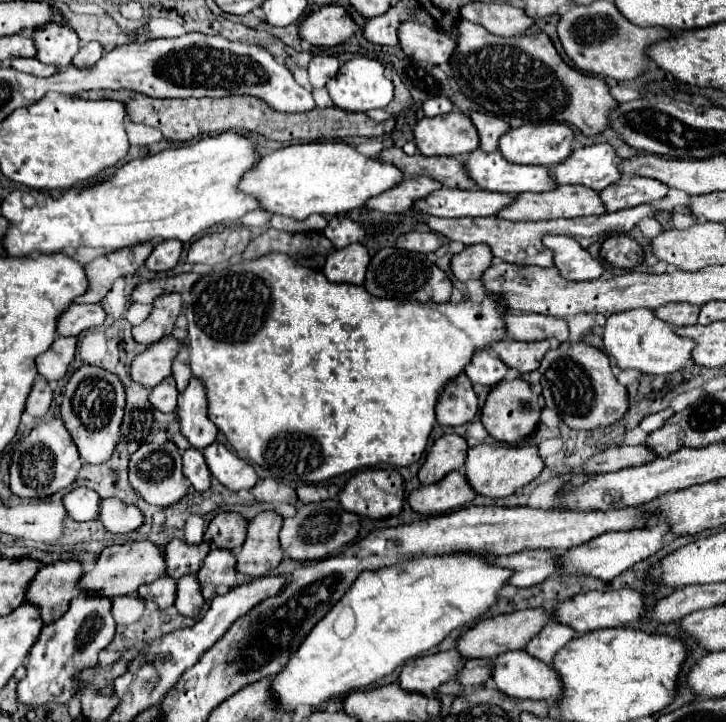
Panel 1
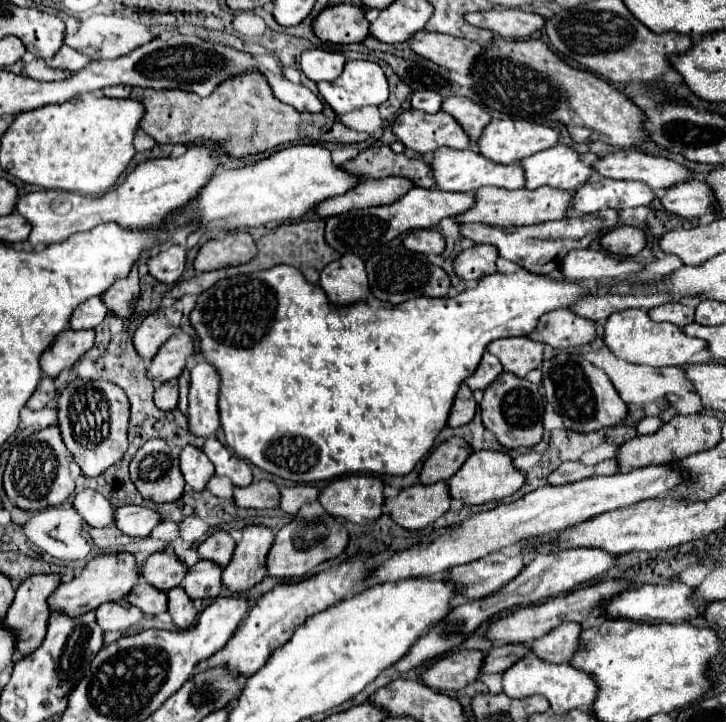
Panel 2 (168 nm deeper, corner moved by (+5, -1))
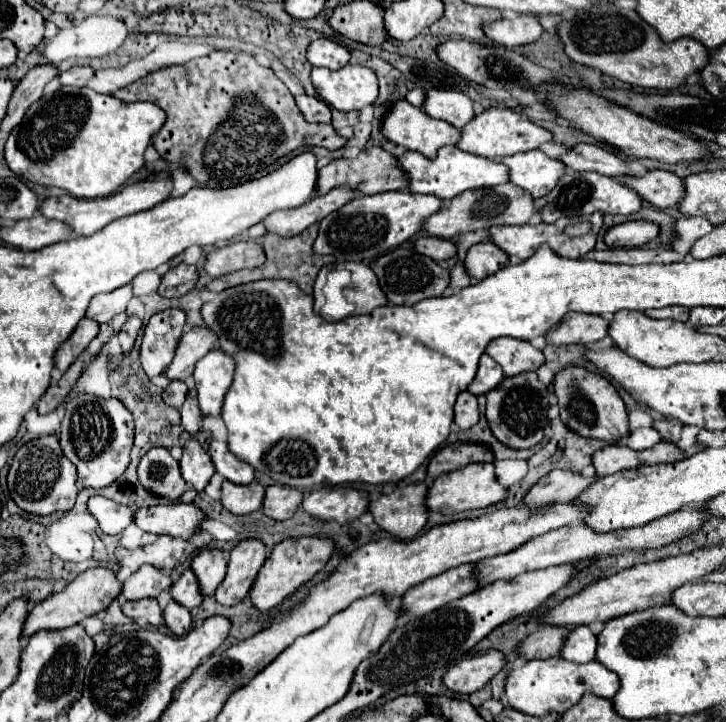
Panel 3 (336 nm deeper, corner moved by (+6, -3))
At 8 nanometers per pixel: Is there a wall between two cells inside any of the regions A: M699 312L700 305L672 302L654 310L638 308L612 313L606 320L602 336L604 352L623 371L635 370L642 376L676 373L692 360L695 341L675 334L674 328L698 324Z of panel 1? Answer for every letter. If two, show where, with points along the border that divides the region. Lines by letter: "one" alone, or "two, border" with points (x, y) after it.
A: two, border (654, 310), (654, 314), (658, 318), (664, 320), (673, 328)

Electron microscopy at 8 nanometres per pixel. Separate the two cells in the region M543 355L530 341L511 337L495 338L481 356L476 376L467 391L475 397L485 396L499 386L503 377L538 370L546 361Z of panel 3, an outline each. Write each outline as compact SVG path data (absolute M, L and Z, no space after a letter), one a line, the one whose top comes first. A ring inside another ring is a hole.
M511 337L495 338L489 342L486 353L502 367L504 377L536 371L546 361L543 352L530 341Z
M483 353L476 376L473 382L469 384L467 391L471 392L475 397L485 396L490 390L499 386L503 377L502 367L487 353Z

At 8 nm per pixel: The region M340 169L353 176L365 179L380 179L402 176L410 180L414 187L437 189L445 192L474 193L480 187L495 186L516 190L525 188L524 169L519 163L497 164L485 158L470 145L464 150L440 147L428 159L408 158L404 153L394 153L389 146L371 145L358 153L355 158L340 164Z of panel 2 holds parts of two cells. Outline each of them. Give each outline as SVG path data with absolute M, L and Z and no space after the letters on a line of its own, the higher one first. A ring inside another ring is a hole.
M371 145L339 167L342 171L361 179L402 176L410 180L414 187L435 189L435 180L428 159L408 158L404 153L394 153L385 145Z
M470 145L464 150L447 147L435 149L428 158L435 180L435 189L445 192L474 193L480 187L495 186L516 190L525 188L524 169L519 163L497 164L485 158L479 151Z

